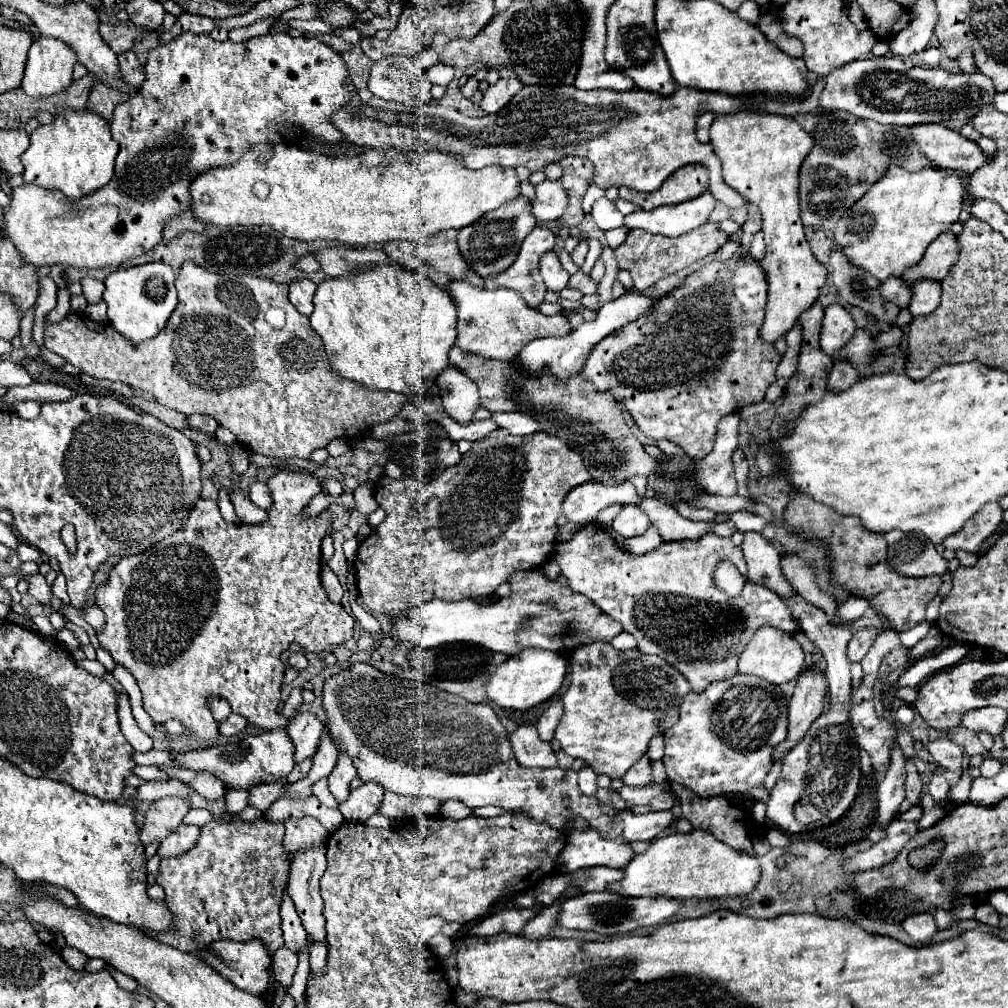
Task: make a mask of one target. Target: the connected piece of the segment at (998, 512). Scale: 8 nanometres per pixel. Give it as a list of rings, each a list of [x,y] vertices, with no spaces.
[[[988,503],[988,507],[982,507],[972,519],[968,519],[968,523],[964,523],[964,527],[958,533],[948,535],[948,539],[944,539],[942,545],[952,551],[962,549],[966,553],[980,553],[982,543],[1000,525],[1002,513],[1004,509],[1000,507],[1000,503]]]

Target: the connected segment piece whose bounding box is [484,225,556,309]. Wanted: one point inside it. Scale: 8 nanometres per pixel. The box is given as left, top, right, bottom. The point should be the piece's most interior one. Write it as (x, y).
(524, 277)

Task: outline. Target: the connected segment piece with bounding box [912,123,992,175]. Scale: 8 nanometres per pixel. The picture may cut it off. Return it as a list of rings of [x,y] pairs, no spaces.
[[[914,125],[912,135],[922,153],[926,153],[942,169],[954,169],[972,175],[972,171],[980,169],[980,165],[990,163],[992,159],[982,153],[976,141],[960,137],[958,131],[952,131],[946,125]]]

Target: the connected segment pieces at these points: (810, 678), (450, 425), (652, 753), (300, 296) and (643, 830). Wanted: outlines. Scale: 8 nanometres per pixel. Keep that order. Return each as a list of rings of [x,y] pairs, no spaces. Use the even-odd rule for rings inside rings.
[[[806,669],[796,679],[796,691],[788,703],[788,737],[774,749],[772,763],[782,761],[790,747],[796,747],[808,727],[822,715],[826,693],[826,677],[818,669]]]
[[[445,412],[440,417],[440,424],[448,435],[452,435],[454,441],[460,441],[460,439],[478,441],[478,439],[486,437],[490,431],[498,429],[498,423],[494,423],[492,419],[482,419],[482,421],[476,421],[472,425],[458,425]]]
[[[658,735],[658,737],[654,737],[654,741],[650,743],[648,757],[650,757],[650,761],[658,761],[658,759],[662,759],[662,753],[664,753],[664,739],[662,739],[662,735]]]
[[[300,279],[300,281],[290,283],[290,301],[306,317],[312,315],[314,311],[314,305],[312,305],[314,291],[316,291],[316,285],[310,279]]]
[[[630,811],[620,813],[624,821],[624,839],[626,841],[652,841],[656,839],[666,827],[672,825],[672,811],[650,811],[644,815],[634,815]]]

